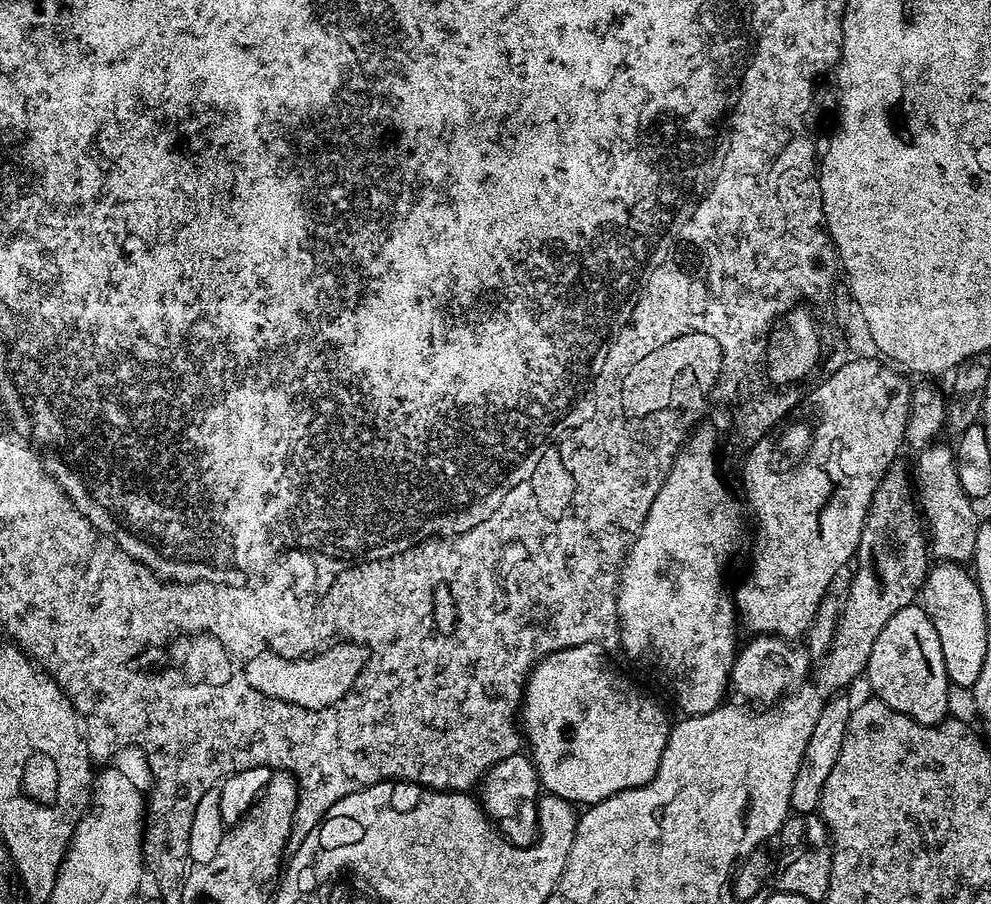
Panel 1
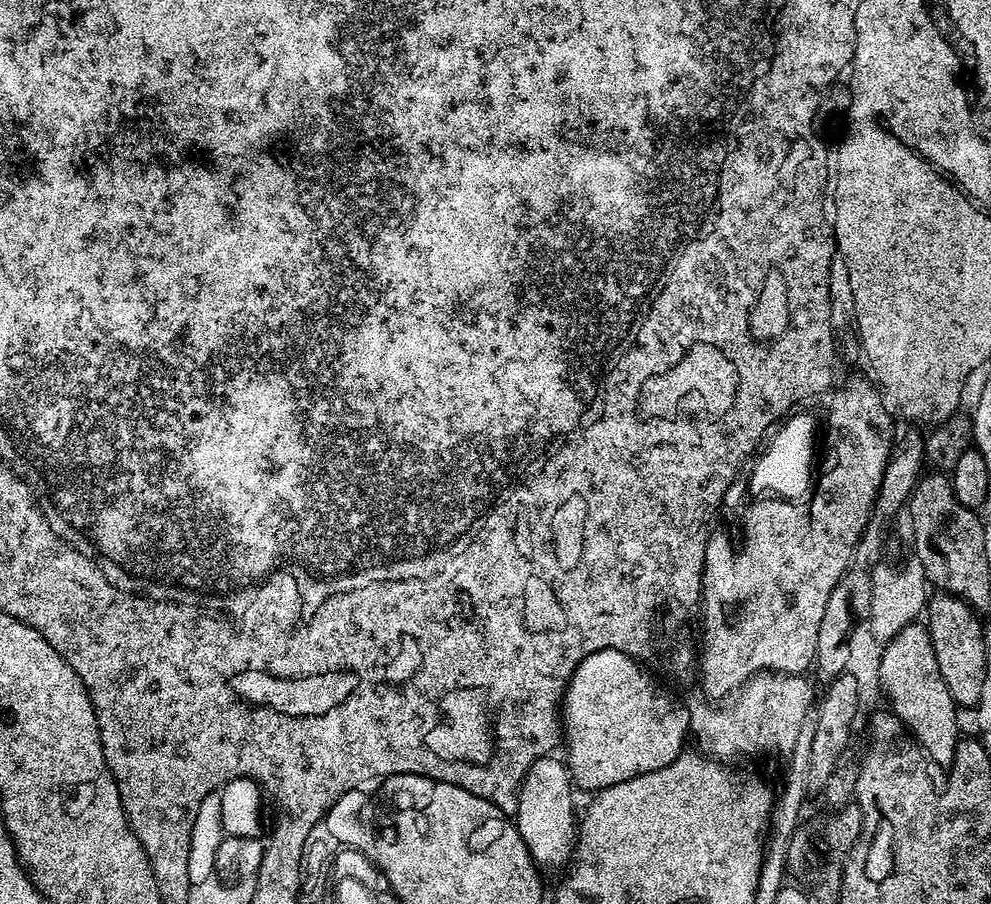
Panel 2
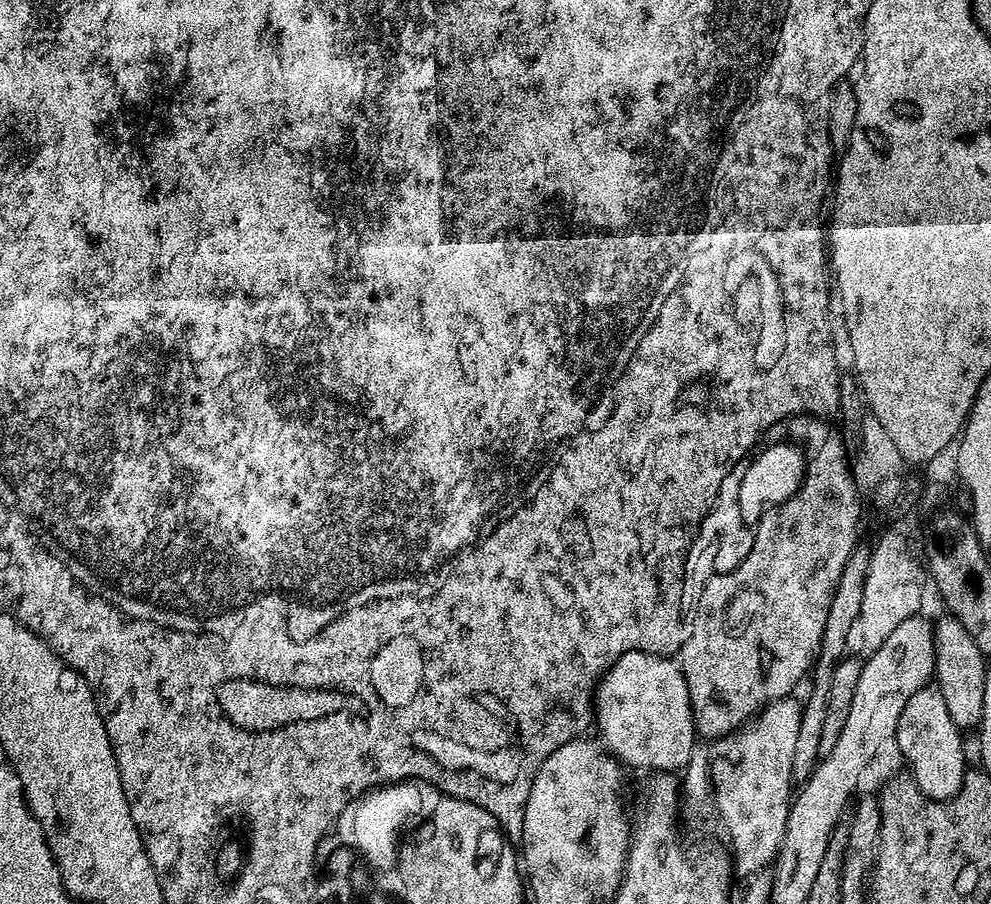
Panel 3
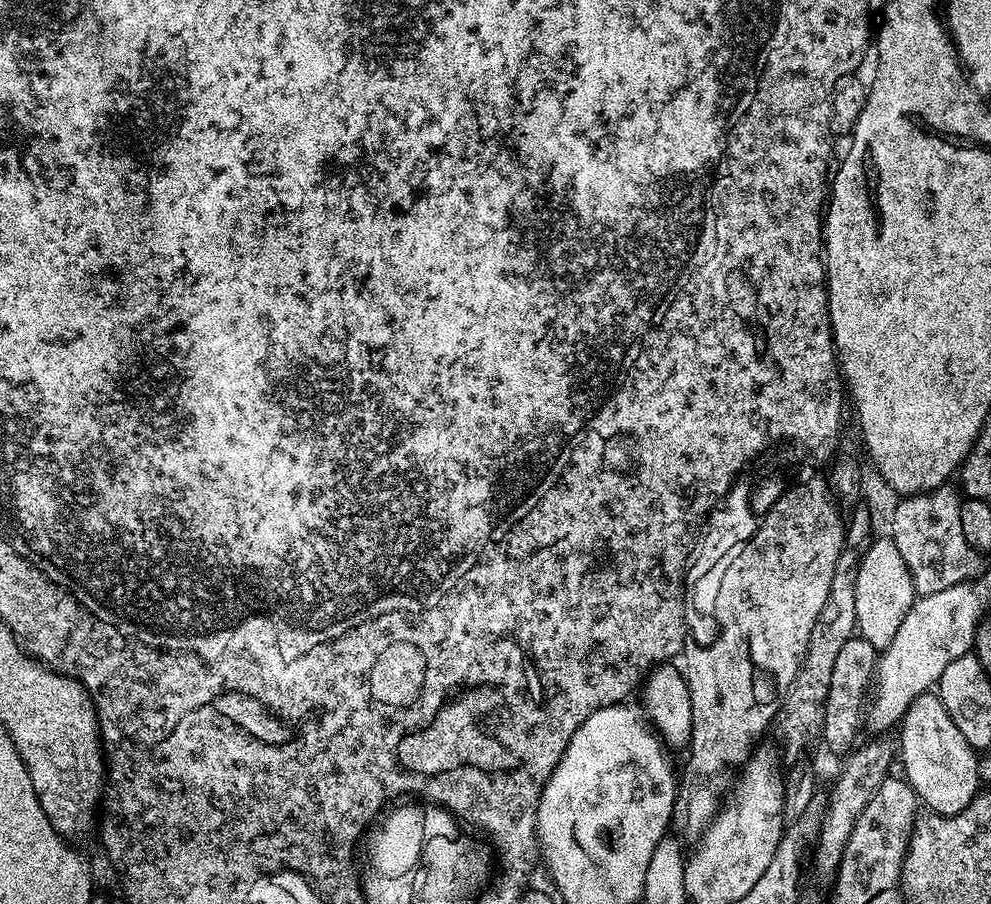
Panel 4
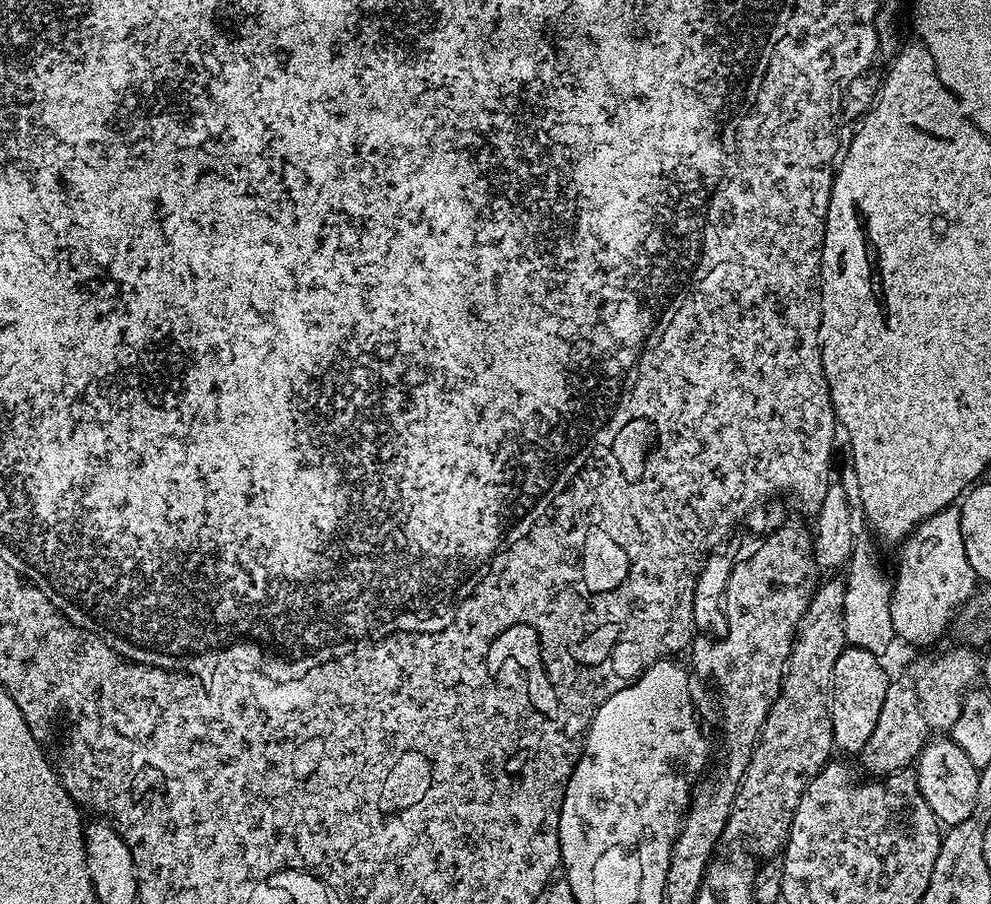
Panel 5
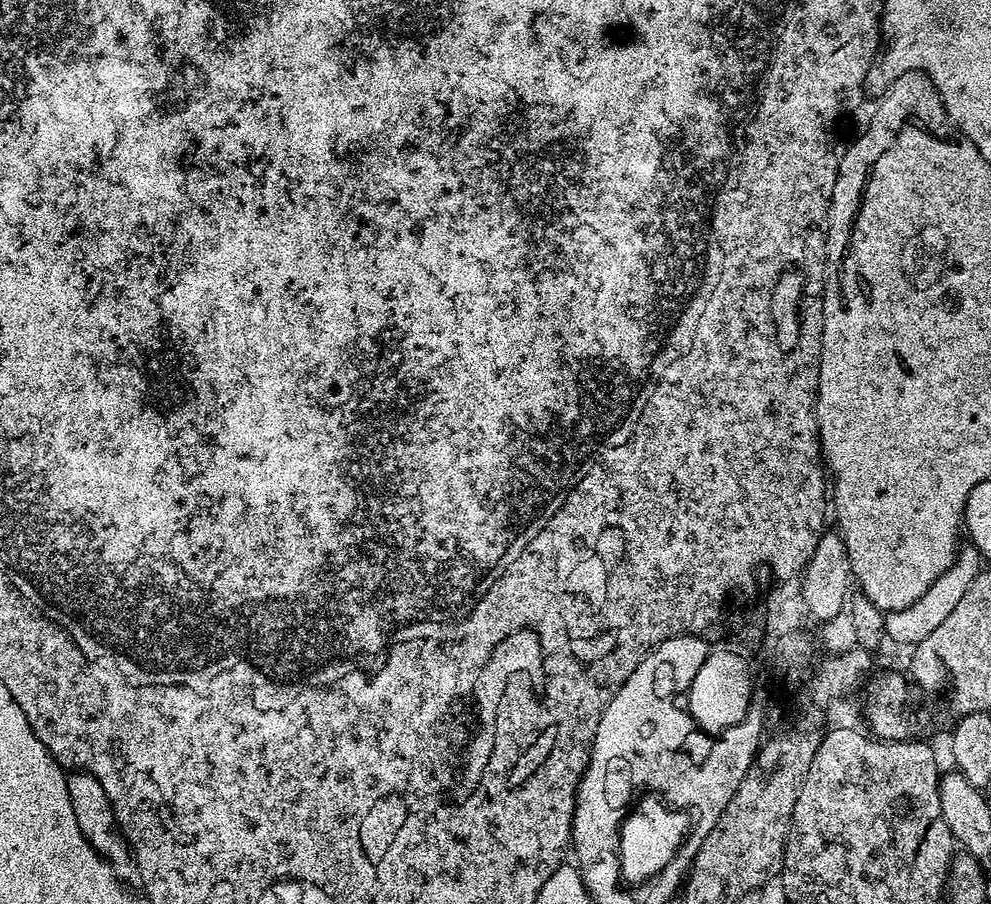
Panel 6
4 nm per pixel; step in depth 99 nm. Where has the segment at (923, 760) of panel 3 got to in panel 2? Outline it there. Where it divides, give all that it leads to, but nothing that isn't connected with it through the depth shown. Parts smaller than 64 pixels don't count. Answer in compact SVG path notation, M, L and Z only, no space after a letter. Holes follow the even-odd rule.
M913 622L901 629L887 645L881 654L879 687L888 695L890 710L902 721L905 729L920 745L925 757L936 764L941 764L944 770L951 768L952 759L956 753L956 743L962 735L955 722L955 712L958 705L950 698L950 690L946 690L946 682L942 682L942 674L938 670L938 658L934 658L934 646L923 623Z

